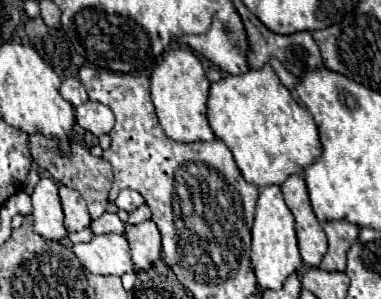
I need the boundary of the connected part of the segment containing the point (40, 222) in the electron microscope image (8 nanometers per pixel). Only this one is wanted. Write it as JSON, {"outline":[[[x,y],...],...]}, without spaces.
{"outline":[[[43,177],[31,195],[33,199],[33,217],[35,233],[51,241],[65,241],[69,231],[63,227],[63,209],[57,193],[57,183],[49,177]]]}

